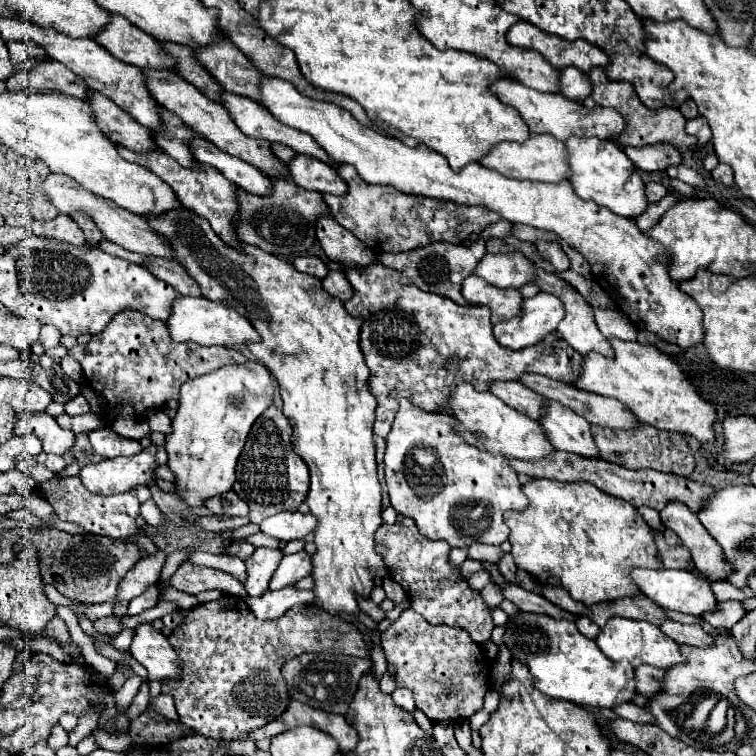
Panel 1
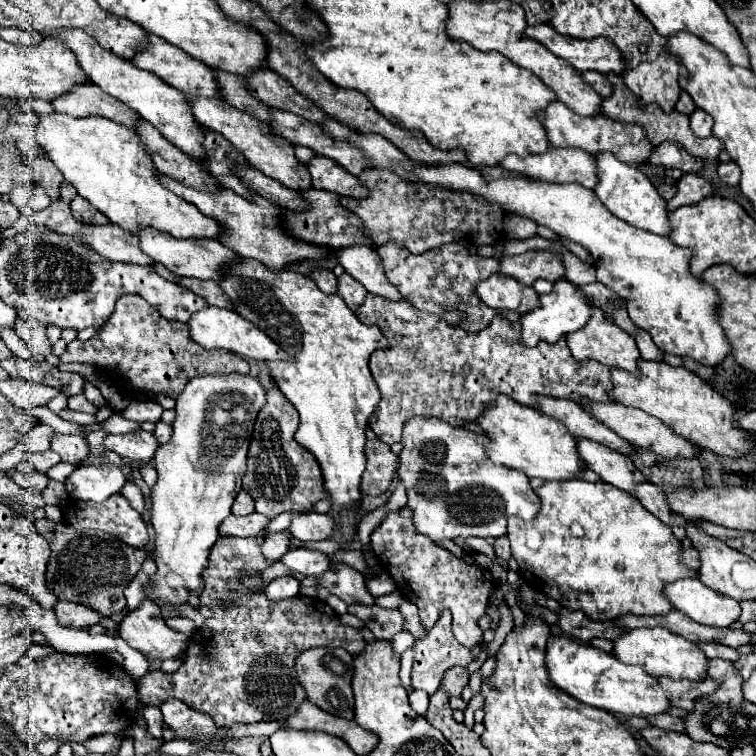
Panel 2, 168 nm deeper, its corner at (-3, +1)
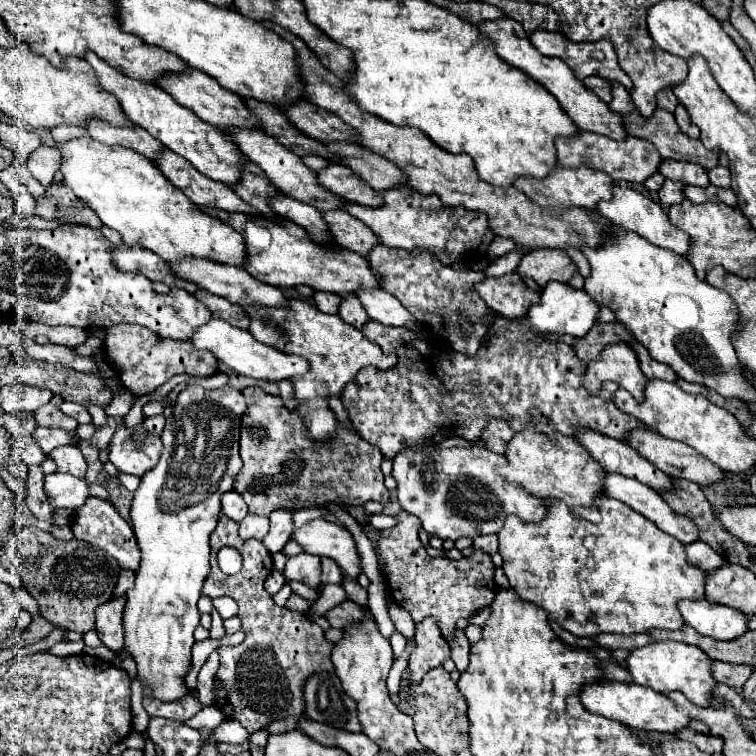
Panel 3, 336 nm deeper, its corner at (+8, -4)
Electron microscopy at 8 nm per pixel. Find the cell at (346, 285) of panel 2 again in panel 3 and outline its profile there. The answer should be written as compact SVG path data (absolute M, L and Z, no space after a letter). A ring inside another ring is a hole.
M348 296L348 298L342 300L340 310L338 310L338 316L340 316L346 324L354 326L356 330L360 330L360 328L370 320L368 314L366 314L366 310L364 310L364 306L360 304L360 300L358 300L356 296Z

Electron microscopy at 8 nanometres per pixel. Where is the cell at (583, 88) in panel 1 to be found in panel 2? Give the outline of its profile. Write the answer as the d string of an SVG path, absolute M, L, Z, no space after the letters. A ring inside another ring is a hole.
M585 71L585 73L581 73L581 77L583 77L583 81L587 81L587 83L589 83L603 99L611 95L613 87L611 87L611 83L607 81L607 77L605 77L603 73L597 73L597 71Z

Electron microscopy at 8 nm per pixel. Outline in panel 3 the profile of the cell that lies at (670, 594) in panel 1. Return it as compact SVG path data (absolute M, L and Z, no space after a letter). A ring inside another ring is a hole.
M682 600L680 612L688 626L714 640L734 640L748 632L748 616L730 606L708 600Z

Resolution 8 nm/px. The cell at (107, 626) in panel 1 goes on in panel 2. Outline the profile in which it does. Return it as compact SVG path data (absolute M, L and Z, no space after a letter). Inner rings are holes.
M59 601L55 605L55 613L57 613L59 623L63 623L65 627L75 627L75 629L91 627L105 619L101 613L95 613L95 609L91 609L91 607L75 605L75 603L67 603L67 601Z

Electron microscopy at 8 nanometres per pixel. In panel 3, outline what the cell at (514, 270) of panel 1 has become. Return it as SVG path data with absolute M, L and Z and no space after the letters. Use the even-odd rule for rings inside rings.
M534 250L528 252L518 266L518 274L530 276L536 280L540 288L544 288L550 280L570 282L572 278L572 260L564 250Z

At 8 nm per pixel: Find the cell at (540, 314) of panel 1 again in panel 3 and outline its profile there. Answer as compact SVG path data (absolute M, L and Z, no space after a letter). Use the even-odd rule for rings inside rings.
M550 282L542 290L542 302L530 306L526 318L530 324L542 334L570 334L570 336L586 336L588 330L596 324L600 314L600 306L594 298L588 296L584 288L574 288L564 282Z

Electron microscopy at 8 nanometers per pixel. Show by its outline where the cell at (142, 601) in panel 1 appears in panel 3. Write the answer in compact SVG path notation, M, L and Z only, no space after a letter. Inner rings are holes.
M120 570L120 578L114 590L114 598L120 598L126 594L126 590L130 590L134 586L134 572L132 570Z

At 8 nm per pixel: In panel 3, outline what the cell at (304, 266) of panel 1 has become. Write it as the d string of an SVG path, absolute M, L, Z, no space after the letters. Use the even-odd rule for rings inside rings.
M316 292L316 294L314 294L314 302L316 302L316 308L318 308L320 312L336 314L342 298L340 298L338 294L330 294L330 292Z

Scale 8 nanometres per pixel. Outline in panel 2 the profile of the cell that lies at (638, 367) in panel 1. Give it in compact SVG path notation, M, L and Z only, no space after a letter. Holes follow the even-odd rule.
M639 359L637 369L639 377L623 369L611 369L611 381L613 381L613 389L609 391L611 399L629 407L637 407L661 419L679 437L691 441L697 447L709 449L717 455L741 457L751 449L751 443L747 441L749 433L735 427L731 421L735 413L733 405L717 391L713 391L693 371L685 367L671 367L665 361L647 361L647 359Z

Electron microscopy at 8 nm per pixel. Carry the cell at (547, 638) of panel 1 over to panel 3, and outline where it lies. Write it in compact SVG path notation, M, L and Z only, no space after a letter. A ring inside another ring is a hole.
M600 680L594 684L586 684L580 694L582 704L586 706L588 712L606 716L610 720L622 722L634 730L644 730L644 732L678 732L688 728L690 724L690 714L684 708L678 708L668 696L658 694L650 688L638 686L638 684L624 684L624 682L614 682L614 680Z

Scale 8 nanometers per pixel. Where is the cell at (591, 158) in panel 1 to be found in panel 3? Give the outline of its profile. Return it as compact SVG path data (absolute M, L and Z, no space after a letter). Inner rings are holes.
M616 184L612 188L612 192L614 192L612 200L610 202L600 202L598 204L598 212L602 212L614 226L646 238L654 246L666 248L666 250L670 250L674 254L680 254L680 256L688 256L688 250L690 250L690 238L688 238L688 234L684 234L680 228L676 228L676 226L670 224L670 220L668 220L668 216L662 210L660 204L652 202L650 198L642 196L636 190L622 188L620 184Z

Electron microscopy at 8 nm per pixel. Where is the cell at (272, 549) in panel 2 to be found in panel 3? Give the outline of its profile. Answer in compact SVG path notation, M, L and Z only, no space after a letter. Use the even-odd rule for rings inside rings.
M274 510L274 514L270 514L270 532L268 536L262 540L264 546L268 548L268 552L280 552L284 548L284 544L290 540L292 536L292 512L288 510Z

